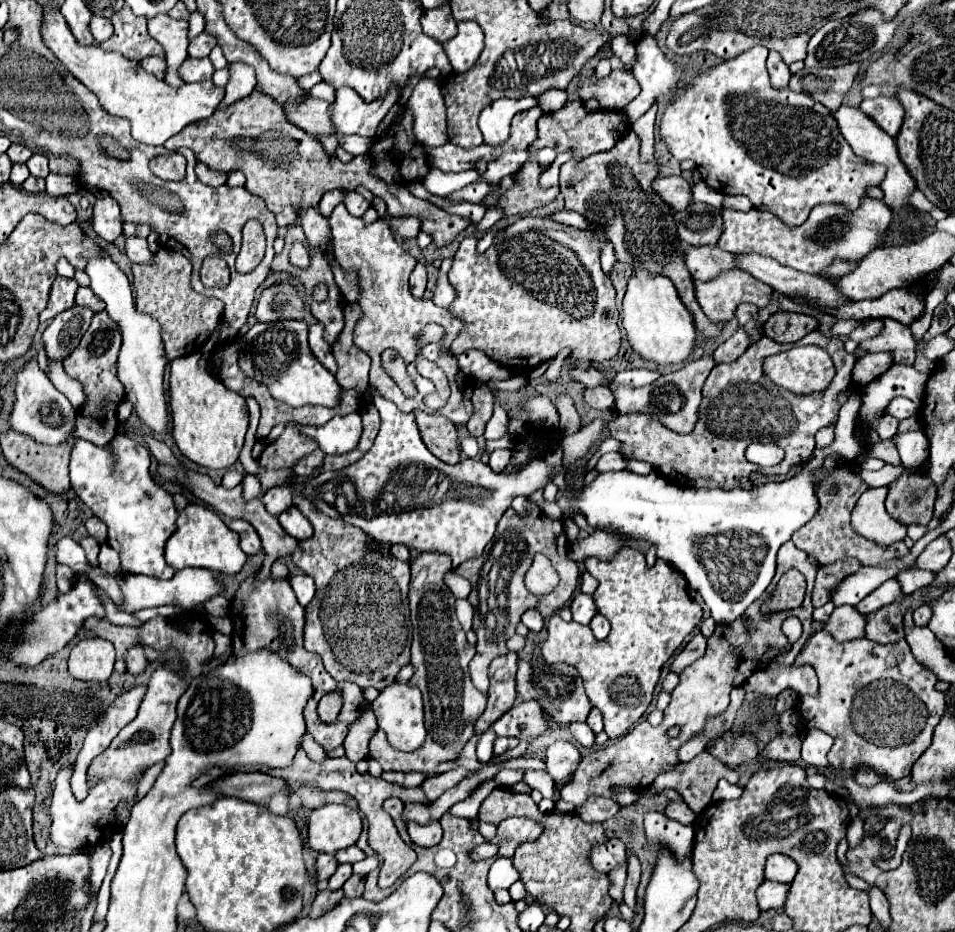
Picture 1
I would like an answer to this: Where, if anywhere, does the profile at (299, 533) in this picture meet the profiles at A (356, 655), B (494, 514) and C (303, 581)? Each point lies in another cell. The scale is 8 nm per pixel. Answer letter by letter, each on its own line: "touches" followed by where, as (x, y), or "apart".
A: touches (309, 523)
B: touches (285, 510)
C: apart

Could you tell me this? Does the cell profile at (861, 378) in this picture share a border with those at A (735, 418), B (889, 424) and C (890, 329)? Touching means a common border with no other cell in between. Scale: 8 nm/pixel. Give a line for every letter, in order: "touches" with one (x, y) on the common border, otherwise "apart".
A: touches (851, 373)
B: apart
C: touches (882, 351)

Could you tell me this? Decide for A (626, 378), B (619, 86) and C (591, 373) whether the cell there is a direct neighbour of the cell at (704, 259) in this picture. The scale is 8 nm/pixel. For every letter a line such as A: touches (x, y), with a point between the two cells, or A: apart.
A: apart
B: apart
C: apart

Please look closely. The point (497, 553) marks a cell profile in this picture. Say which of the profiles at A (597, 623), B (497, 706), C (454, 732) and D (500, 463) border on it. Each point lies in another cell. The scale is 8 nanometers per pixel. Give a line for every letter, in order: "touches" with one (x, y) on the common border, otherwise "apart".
A: apart
B: touches (489, 668)
C: touches (470, 675)
D: apart

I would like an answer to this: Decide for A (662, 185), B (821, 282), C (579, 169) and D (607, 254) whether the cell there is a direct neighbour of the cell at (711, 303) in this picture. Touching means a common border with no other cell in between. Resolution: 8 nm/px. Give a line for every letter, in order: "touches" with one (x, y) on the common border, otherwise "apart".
A: apart
B: touches (757, 279)
C: touches (701, 307)
D: apart

